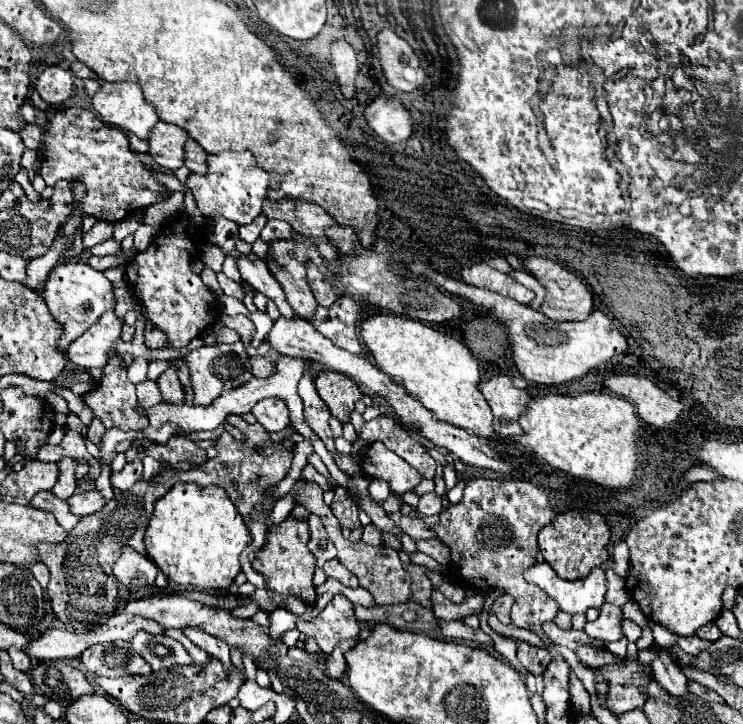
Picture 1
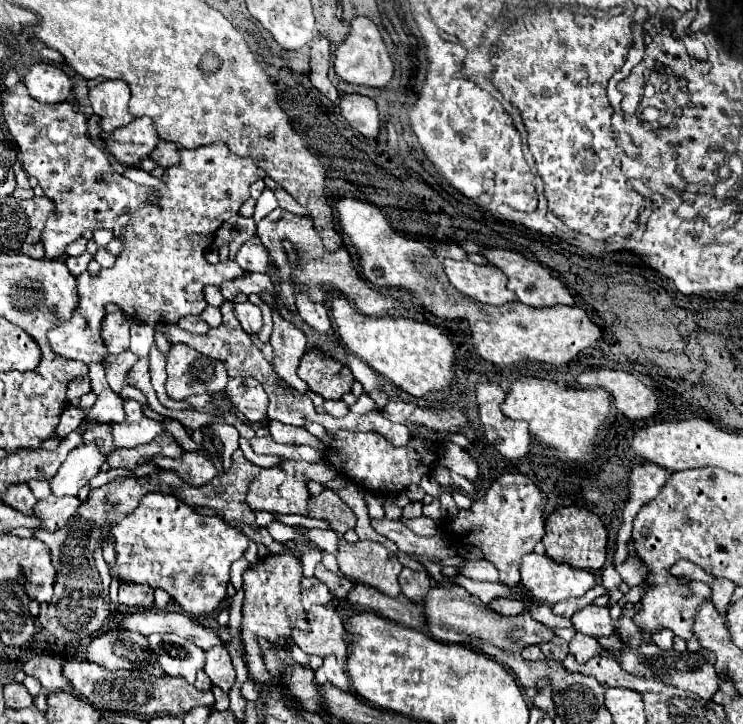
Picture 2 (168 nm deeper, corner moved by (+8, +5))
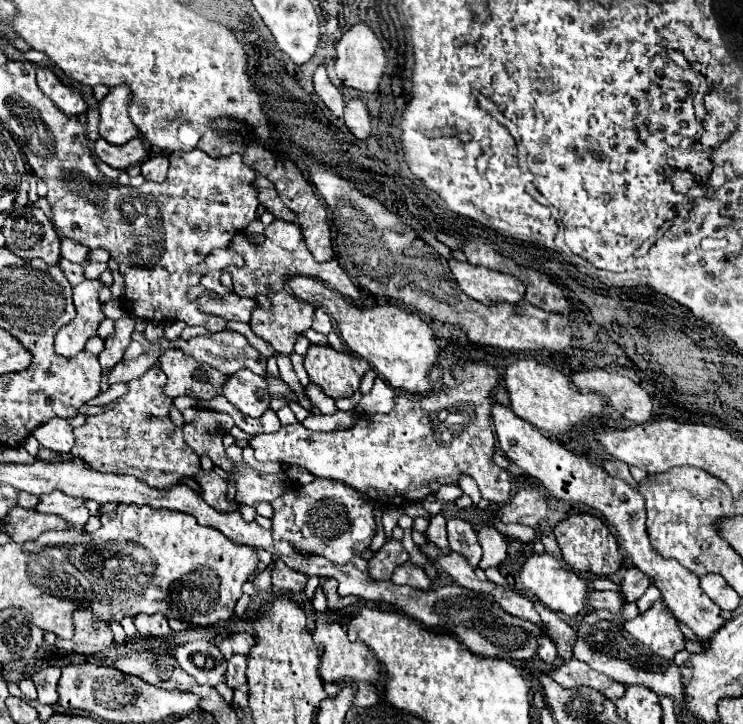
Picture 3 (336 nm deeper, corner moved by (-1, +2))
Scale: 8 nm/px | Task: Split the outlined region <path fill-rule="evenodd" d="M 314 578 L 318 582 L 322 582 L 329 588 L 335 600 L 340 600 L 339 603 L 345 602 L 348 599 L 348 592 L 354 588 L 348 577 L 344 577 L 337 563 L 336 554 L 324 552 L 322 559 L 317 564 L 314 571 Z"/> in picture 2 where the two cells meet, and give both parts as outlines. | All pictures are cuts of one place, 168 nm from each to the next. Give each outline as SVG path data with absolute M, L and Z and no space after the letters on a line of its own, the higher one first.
M329 552L322 553L321 563L323 566L325 566L325 569L329 571L329 573L344 576L337 563L336 554Z
M321 562L317 564L315 568L314 578L317 579L318 582L325 584L325 586L329 588L329 591L331 591L332 595L334 595L335 600L337 600L337 602L340 600L339 603L347 601L348 592L354 588L354 585L350 582L348 577L329 573Z

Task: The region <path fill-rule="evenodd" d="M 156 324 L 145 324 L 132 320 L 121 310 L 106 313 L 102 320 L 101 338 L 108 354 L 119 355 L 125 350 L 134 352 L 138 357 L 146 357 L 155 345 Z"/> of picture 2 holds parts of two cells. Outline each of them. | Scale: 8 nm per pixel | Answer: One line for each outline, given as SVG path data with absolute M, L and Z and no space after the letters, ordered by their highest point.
M121 310L106 313L102 320L101 338L108 354L119 355L129 349L129 329L132 318L125 316Z
M132 320L130 326L129 350L134 352L138 357L146 357L149 355L149 350L155 345L154 330L156 324L145 324L140 320Z

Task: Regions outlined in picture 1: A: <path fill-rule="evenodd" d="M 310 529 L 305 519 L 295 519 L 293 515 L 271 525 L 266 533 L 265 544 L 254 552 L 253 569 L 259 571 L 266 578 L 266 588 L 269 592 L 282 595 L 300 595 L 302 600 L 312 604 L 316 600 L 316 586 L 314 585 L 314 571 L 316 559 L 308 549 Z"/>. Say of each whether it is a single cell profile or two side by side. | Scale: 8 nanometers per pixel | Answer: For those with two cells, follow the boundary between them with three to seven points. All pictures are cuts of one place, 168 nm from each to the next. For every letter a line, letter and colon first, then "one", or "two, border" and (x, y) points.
A: one

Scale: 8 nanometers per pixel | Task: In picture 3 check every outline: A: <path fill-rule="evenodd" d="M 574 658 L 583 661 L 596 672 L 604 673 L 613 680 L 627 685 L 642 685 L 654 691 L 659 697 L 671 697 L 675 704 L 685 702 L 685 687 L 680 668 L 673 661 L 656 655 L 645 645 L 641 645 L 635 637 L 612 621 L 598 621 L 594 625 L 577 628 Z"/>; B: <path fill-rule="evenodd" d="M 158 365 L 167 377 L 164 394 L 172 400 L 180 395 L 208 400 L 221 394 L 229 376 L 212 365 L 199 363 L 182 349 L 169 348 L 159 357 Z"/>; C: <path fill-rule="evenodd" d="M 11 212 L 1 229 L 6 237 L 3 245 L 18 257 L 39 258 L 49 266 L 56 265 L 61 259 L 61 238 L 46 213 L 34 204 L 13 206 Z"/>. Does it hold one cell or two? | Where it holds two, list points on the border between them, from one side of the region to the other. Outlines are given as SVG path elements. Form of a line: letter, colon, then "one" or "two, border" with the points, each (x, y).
A: one
B: one
C: one

